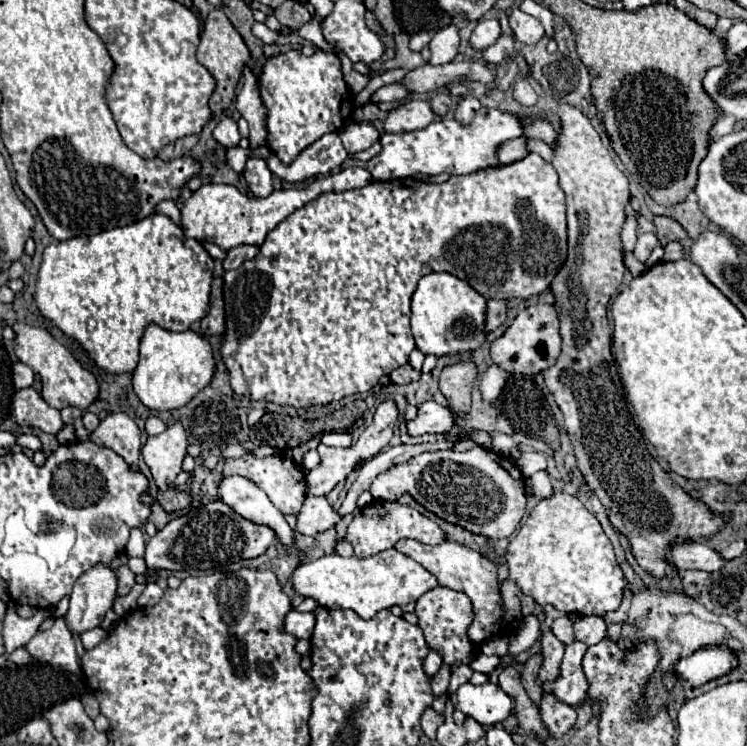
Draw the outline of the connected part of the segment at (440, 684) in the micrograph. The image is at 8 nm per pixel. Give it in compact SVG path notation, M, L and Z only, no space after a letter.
M443 665L443 667L437 671L437 675L431 679L431 691L433 691L435 697L439 697L439 695L443 695L443 693L447 691L449 677L451 677L451 667Z

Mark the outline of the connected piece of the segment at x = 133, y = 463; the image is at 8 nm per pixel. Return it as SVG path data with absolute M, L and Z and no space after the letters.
M123 411L107 415L99 423L99 447L113 449L121 455L133 471L139 471L139 449L141 449L141 431L137 423Z

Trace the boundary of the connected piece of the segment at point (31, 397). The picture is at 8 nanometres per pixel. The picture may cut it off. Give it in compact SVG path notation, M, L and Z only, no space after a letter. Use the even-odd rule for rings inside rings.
M33 387L15 393L13 417L17 425L37 427L45 433L57 433L63 427L59 411L49 407Z

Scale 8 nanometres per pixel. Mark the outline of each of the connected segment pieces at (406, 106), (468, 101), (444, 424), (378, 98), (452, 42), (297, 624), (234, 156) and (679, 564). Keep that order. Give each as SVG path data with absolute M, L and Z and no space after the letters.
M405 101L403 105L389 111L389 117L385 119L385 131L391 133L415 131L427 127L433 121L435 121L435 113L429 101Z
M463 97L455 109L455 121L461 125L469 125L479 109L479 101L475 97Z
M427 401L419 407L419 415L413 421L407 421L407 433L411 437L425 433L447 433L457 425L457 415L435 401Z
M393 83L393 85L385 85L385 87L377 89L377 91L371 95L369 103L393 103L393 101L403 101L403 99L407 99L407 95L409 95L409 91L407 91L405 87Z
M447 25L443 29L439 29L433 39L429 41L429 49L431 49L431 65L443 65L443 63L451 63L455 59L455 53L459 49L459 35L457 35L457 27L455 25Z
M291 609L285 619L283 619L285 631L295 635L297 639L309 639L311 637L311 627L315 625L315 617L311 613L299 613Z
M239 145L237 147L229 147L227 153L225 153L225 157L227 157L229 167L233 167L235 173L241 173L243 167L245 167L245 163L247 163L247 159L249 159L249 149L241 149Z
M679 541L675 547L671 547L669 557L679 571L703 569L703 571L713 573L713 571L719 571L727 563L719 555L719 551L715 551L713 547L709 547L701 541L693 541L693 543Z

